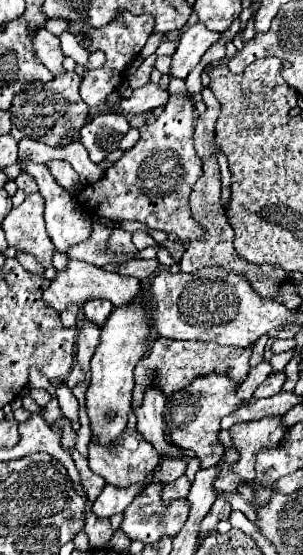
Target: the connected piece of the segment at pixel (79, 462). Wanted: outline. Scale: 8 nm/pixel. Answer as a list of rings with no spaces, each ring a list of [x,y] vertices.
[[[76,448],[72,449],[71,457],[80,475],[80,483],[90,502],[94,502],[106,485],[104,479],[93,473],[88,465],[88,460]]]

